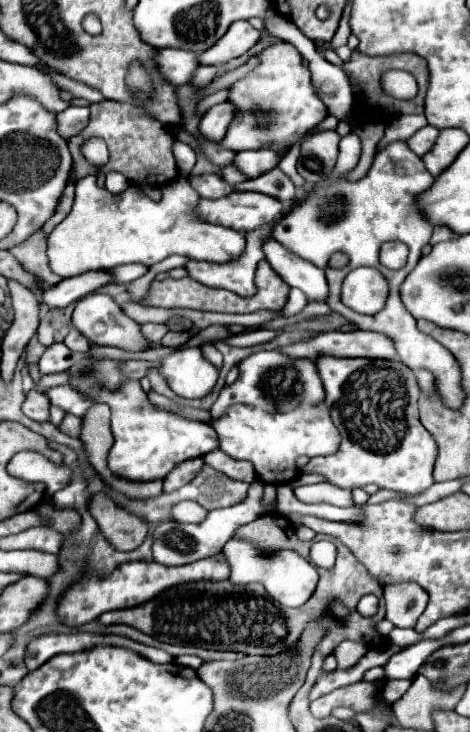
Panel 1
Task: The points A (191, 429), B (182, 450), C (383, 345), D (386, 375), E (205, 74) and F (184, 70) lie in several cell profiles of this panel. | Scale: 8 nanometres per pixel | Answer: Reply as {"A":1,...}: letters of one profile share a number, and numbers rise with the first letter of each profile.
{"A":1,"B":1,"C":2,"D":3,"E":4,"F":5}

